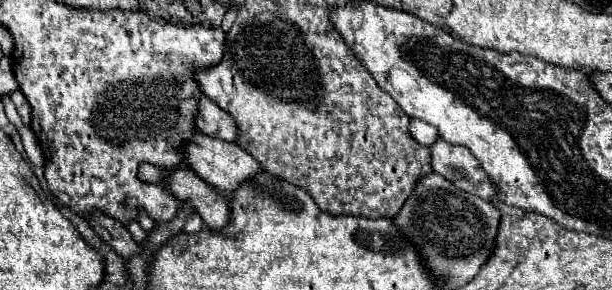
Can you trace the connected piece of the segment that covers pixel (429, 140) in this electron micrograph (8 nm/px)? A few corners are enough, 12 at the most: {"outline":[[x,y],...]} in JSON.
{"outline":[[411,121],[411,135],[421,145],[433,145],[439,131],[433,125]]}

